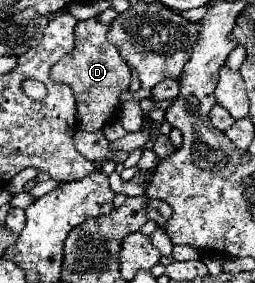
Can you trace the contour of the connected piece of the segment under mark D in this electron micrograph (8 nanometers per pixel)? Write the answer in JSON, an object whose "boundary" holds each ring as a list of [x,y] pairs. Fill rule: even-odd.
{"boundary":[[[95,17],[77,21],[75,25],[75,47],[71,53],[63,55],[59,63],[51,67],[51,79],[57,83],[69,83],[77,99],[77,123],[83,131],[99,131],[105,123],[113,121],[121,103],[117,97],[121,89],[129,87],[131,71],[117,53],[117,49],[107,41],[107,25],[101,25]]]}

